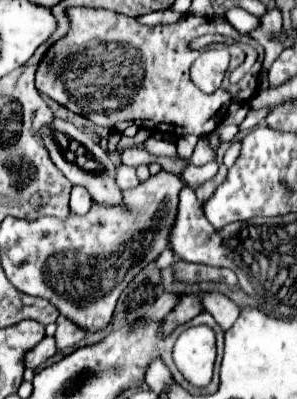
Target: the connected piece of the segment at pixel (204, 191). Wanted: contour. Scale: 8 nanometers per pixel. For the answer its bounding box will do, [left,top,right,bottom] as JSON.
[196,164,228,204]

